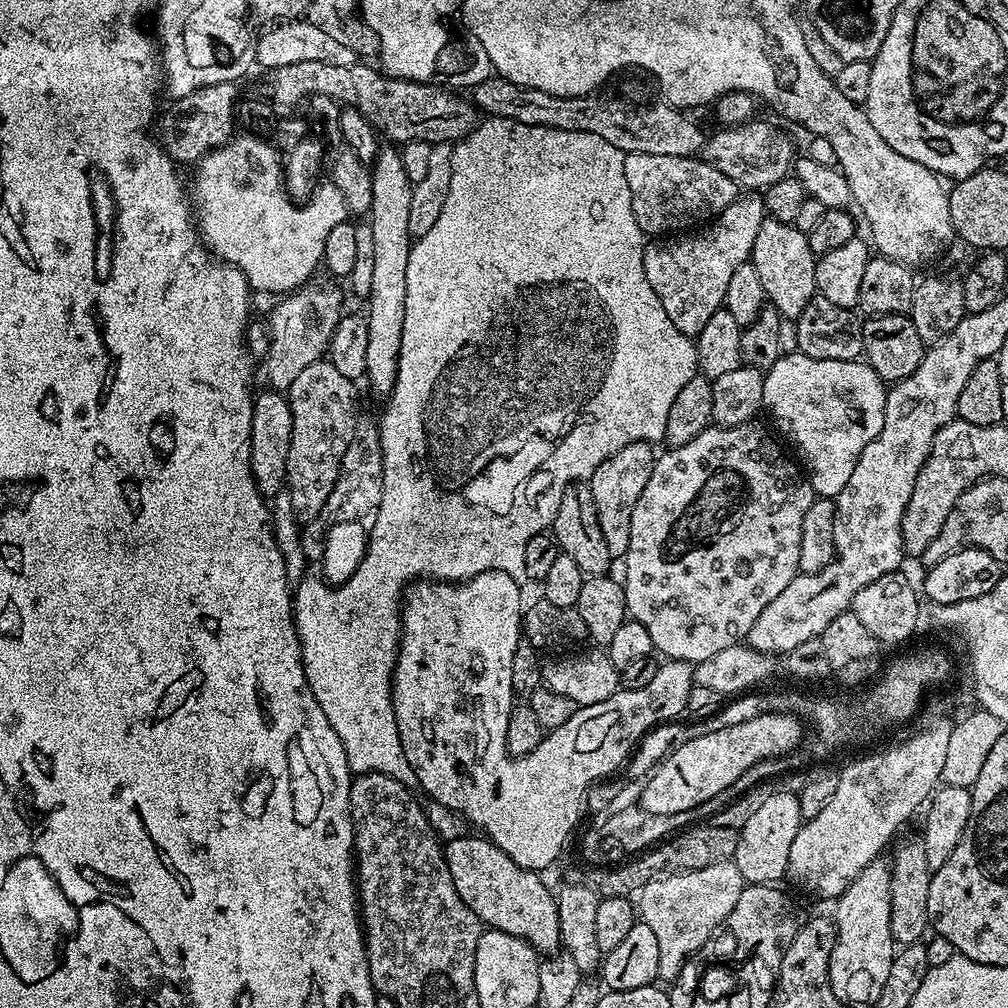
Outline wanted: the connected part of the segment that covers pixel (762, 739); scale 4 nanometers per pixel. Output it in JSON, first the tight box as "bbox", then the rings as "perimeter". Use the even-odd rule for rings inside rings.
{"bbox":[639,712,804,814],"perimeter":[[[772,712],[748,722],[726,726],[716,733],[692,734],[688,740],[677,743],[653,770],[653,778],[642,792],[639,807],[650,814],[694,810],[736,783],[756,762],[795,753],[804,736],[803,727],[801,717],[797,715]]]}

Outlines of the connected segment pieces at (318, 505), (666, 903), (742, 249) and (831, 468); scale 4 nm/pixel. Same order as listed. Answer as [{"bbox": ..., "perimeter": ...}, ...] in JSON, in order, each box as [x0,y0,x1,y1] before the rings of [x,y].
[{"bbox":[286,358,362,522],"perimeter":[[[325,358],[306,366],[306,370],[302,370],[302,374],[298,374],[286,390],[290,412],[294,414],[286,487],[300,522],[316,517],[318,510],[326,506],[326,498],[330,498],[334,482],[338,482],[342,458],[354,439],[354,426],[362,414],[362,408],[356,401],[356,388],[353,380],[345,378]]]},{"bbox":[638,859,746,981],"perimeter":[[[735,859],[714,862],[702,870],[674,872],[650,882],[638,893],[638,916],[658,937],[659,979],[675,981],[686,961],[716,935],[724,919],[734,910],[746,882]]]},{"bbox":[645,190,765,338],"perimeter":[[[748,190],[737,195],[736,201],[726,206],[720,216],[699,230],[668,234],[645,243],[646,282],[654,286],[654,294],[658,294],[666,314],[670,314],[670,322],[674,322],[678,330],[695,338],[700,333],[700,325],[710,322],[716,310],[724,307],[730,277],[738,266],[749,263],[754,238],[758,238],[758,226],[762,226],[765,218],[763,195]]]},{"bbox":[764,351,887,498],"perimeter":[[[799,351],[789,352],[781,354],[778,362],[764,372],[764,408],[776,419],[781,434],[792,440],[793,446],[800,451],[803,471],[812,484],[813,493],[820,498],[836,497],[842,486],[850,482],[850,474],[854,474],[862,450],[866,450],[866,446],[878,438],[878,430],[882,430],[887,397],[885,381],[863,359],[819,360]]]}]

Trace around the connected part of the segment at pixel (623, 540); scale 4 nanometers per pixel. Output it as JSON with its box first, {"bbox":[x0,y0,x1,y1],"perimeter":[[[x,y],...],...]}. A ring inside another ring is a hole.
{"bbox":[590,442,657,558],"perimeter":[[[648,442],[631,444],[618,450],[590,477],[592,493],[596,499],[596,509],[600,515],[602,534],[606,538],[606,546],[614,558],[623,558],[630,546],[630,518],[634,514],[634,506],[638,506],[638,498],[642,498],[642,490],[646,490],[646,482],[650,482],[650,474],[656,465],[657,453],[652,452],[653,445]]]}

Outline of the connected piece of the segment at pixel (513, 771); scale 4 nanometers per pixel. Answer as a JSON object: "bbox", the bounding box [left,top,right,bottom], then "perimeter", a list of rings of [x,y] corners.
{"bbox":[392,572,694,870],"perimeter":[[[483,572],[474,578],[463,582],[437,582],[431,578],[421,578],[409,583],[402,597],[402,615],[400,618],[400,646],[396,654],[396,668],[392,671],[392,712],[398,722],[400,745],[406,754],[406,762],[410,770],[414,770],[414,778],[418,788],[428,795],[429,801],[436,801],[443,807],[449,807],[465,817],[473,829],[479,830],[487,839],[492,841],[498,850],[502,850],[518,866],[533,870],[545,870],[560,856],[568,835],[576,828],[580,820],[580,811],[586,808],[586,797],[590,789],[597,782],[619,773],[628,764],[634,749],[645,735],[656,725],[672,722],[681,711],[687,709],[688,699],[694,687],[694,668],[684,660],[668,660],[660,664],[658,674],[654,674],[654,682],[650,686],[642,686],[642,690],[618,690],[606,702],[586,704],[577,707],[571,724],[566,729],[568,744],[561,748],[548,748],[541,746],[535,748],[530,756],[508,755],[506,742],[506,726],[510,726],[510,714],[514,707],[514,695],[511,690],[511,663],[514,659],[515,648],[522,641],[522,604],[520,608],[521,585],[510,574],[505,572]]]}

